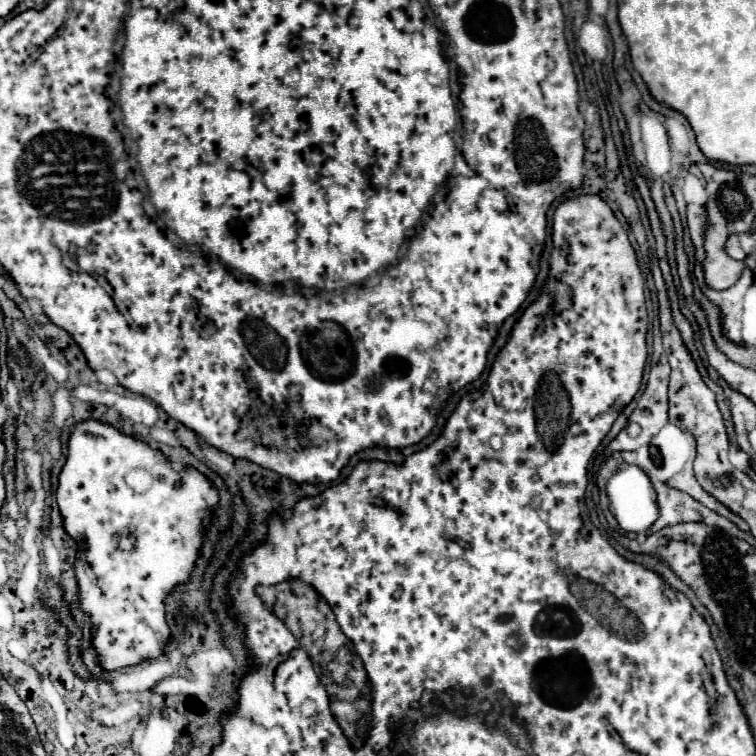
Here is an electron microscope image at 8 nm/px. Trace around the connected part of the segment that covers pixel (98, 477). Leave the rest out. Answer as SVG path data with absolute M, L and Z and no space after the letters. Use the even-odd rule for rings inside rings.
M82 420L70 432L68 458L58 474L56 502L66 534L80 542L74 562L80 588L80 608L94 624L92 648L98 652L98 662L106 672L136 666L164 654L164 648L172 638L166 622L166 598L178 584L190 580L204 540L204 530L212 524L212 512L218 506L218 500L220 492L200 470L172 470L170 460L160 450L136 436L122 434L112 424ZM132 468L146 468L152 474L152 486L144 494L136 494L122 480L122 476Z

